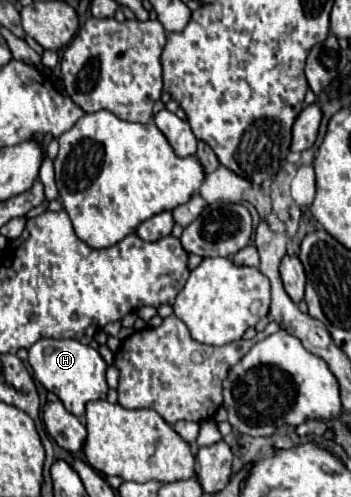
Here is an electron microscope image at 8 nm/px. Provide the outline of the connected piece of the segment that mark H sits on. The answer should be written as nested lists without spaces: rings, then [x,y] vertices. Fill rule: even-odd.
[[[40,339],[28,349],[28,363],[34,371],[34,377],[52,393],[60,397],[64,407],[76,415],[84,415],[84,407],[92,399],[106,399],[106,361],[90,345],[82,345],[76,339]]]

